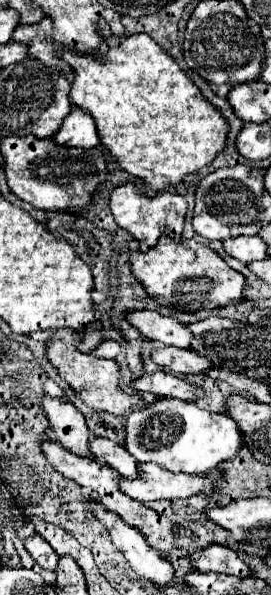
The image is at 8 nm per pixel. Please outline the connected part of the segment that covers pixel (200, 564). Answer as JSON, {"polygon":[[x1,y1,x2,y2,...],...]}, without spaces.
{"polygon":[[211,545,203,551,195,551,191,555,191,561,193,561,193,567,201,573,215,571,215,573,227,573,235,577,249,577,253,573,251,567,243,563,235,551,223,545]]}

